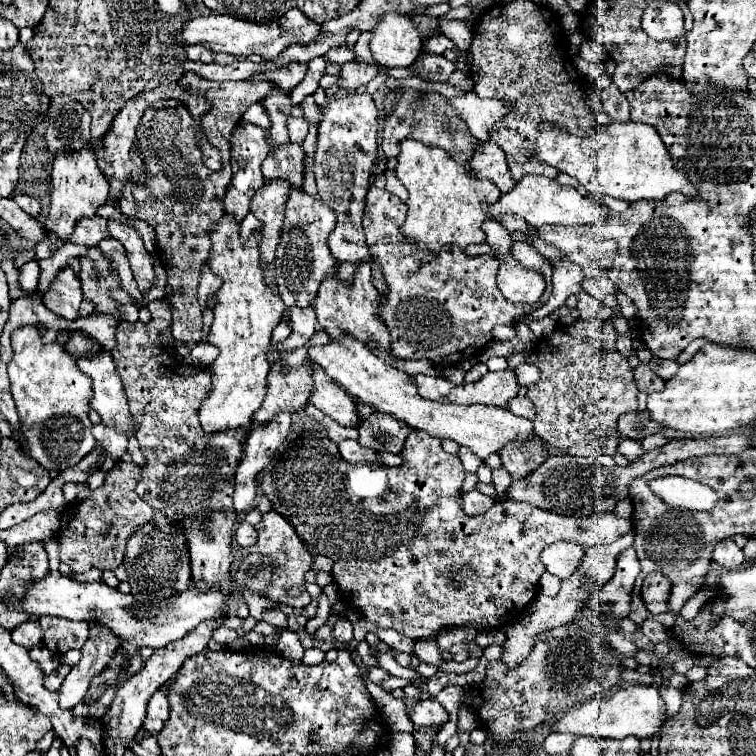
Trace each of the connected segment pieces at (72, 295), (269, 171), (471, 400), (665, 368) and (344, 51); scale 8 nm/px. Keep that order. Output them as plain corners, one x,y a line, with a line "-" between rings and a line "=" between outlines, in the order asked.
63,269
55,275
49,289
43,293
43,303
47,309
51,309
55,315
73,321
77,319
77,311
81,305
83,293
79,279
73,275
71,269
=
287,143
287,147
279,147
277,151
271,151
267,159
263,161
263,177
265,181
285,179
291,187
303,185
303,147
295,143
=
511,369
497,371
497,373
487,373
475,383
461,383
451,389
447,399
451,403
461,403
461,405
493,405
493,407
507,407
509,399
517,397
519,385
517,377
=
653,357
651,359
651,363
649,363
649,367
651,367
651,371
655,373
655,375
659,375
661,379
671,379
671,375
673,373
677,373
677,369
679,369
679,363
677,361
669,361
669,359
659,359
659,357
=
341,45
341,47
337,47
337,49
327,51
323,59
327,59
329,63
337,63
337,65
341,65
343,61
355,61
355,53
353,53
353,49
347,49
345,45

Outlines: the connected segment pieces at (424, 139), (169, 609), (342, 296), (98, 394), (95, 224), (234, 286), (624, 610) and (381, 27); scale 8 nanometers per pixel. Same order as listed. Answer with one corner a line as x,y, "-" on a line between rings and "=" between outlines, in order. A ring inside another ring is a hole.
439,93
425,95
425,103
421,103
421,107
413,107
413,103
399,103
397,111
393,111
393,115
389,115
389,119
385,119
381,149
383,149
387,159
399,155
399,141
405,141
405,139
415,139
415,141
421,141
421,143
431,145
431,147
441,147
457,163
471,161
473,153
479,145
479,141
471,135
469,127
459,117
459,113
453,111
447,97
443,97
=
51,571
41,583
29,587
25,599
21,599
21,609
33,615
51,615
51,617
65,617
71,621
87,621
97,623
113,631
121,641
121,647
129,653
129,667
127,675
135,675
143,669
141,649
151,647
159,649
171,641
183,639
189,631
193,631
201,621
211,619
221,607
225,605
225,597
219,591
199,593
195,583
189,585
181,595
175,595
171,601
157,599
153,595
123,595
105,583
77,583
69,577
61,575
59,571
=
365,263
365,267
361,267
361,271
357,271
357,279
353,281
353,287
341,287
341,283
337,283
337,275
333,275
333,279
329,279
329,283
325,283
325,287
321,287
321,295
317,295
317,303
315,303
315,313
317,313
317,321
321,323
321,327
325,327
331,335
331,339
339,339
341,335
351,335
357,341
363,341
367,347
377,347
385,353
389,353
393,359
399,359
393,355
391,351
391,335
383,323
383,319
379,317
379,305
381,305
381,293
373,287
371,283
371,263
=
105,353
97,355
97,359
77,359
77,365
93,379
95,395
91,399
91,409
99,413
103,425
125,437
135,435
135,423
129,413
121,379
113,367
111,355
=
93,217
93,219
81,219
81,223
77,223
69,241
95,247
101,239
107,239
107,237
111,237
111,233
107,229
107,219
=
229,215
221,217
217,231
213,231
213,247
209,253
211,269
223,279
221,289
217,291
219,303
215,305
215,321
211,325
209,343
219,347
217,359
209,367
211,391
207,399
201,401
199,421
205,433
217,433
227,429
251,429
253,413
261,407
267,391
267,349
275,325
281,321
283,311
287,309
281,303
279,295
273,295
265,289
259,269
259,231
251,233
247,241
239,237
239,223
233,223
=
627,547
617,557
617,569
613,579
601,587
601,591
587,597
589,607
595,611
607,611
615,617
627,617
631,609
631,591
639,575
639,559
633,547
=
387,13
373,31
371,53
383,67
409,67
415,63
423,41
413,21
401,13

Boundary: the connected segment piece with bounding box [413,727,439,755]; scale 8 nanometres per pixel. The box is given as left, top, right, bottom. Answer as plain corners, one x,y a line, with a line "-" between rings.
419,727
415,733
413,733
413,737
415,737
415,741
419,743
419,749
423,749
425,751
425,755
429,755
429,751
431,751
431,741
433,741
433,737
437,735
437,727

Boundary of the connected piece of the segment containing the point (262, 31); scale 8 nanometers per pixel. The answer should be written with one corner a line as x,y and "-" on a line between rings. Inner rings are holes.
287,11
281,19
273,23
249,23
245,19
235,19
229,15
207,15
197,17
185,23
185,27
175,35
175,43
183,45
203,45
213,53
231,53
231,55
261,55
265,59
277,59
291,45
307,45
321,31
321,25
307,19
301,11

